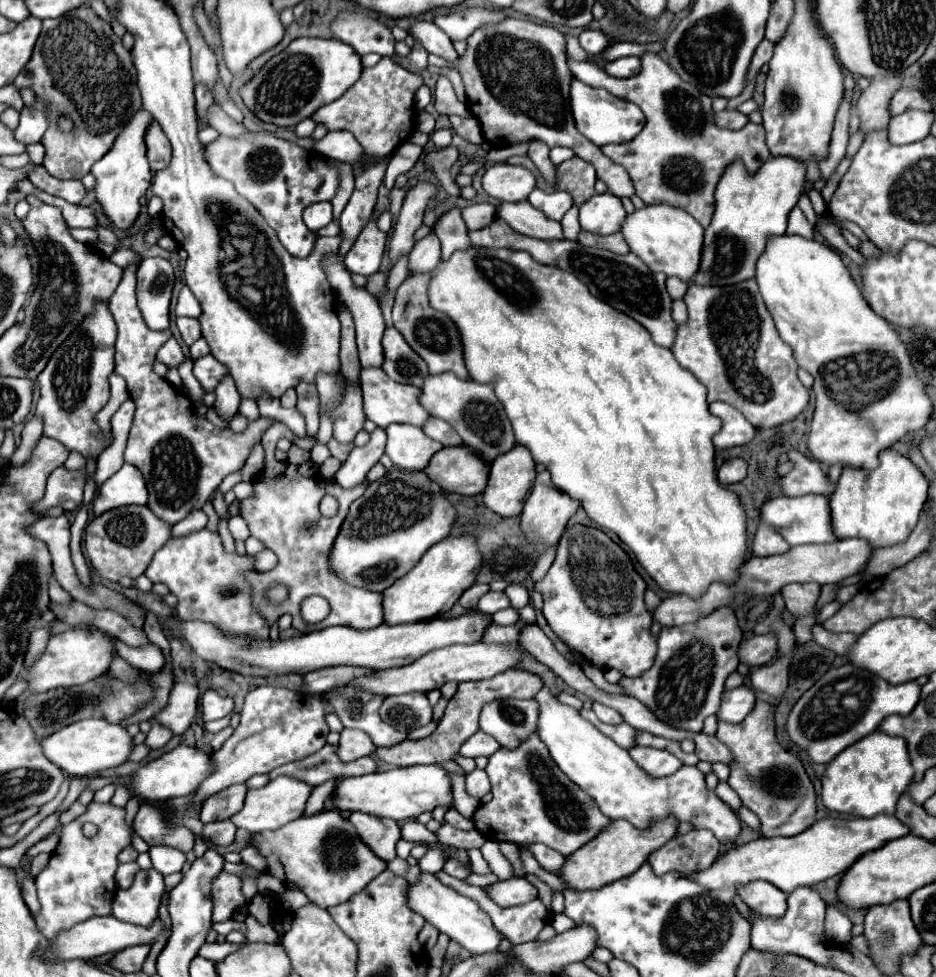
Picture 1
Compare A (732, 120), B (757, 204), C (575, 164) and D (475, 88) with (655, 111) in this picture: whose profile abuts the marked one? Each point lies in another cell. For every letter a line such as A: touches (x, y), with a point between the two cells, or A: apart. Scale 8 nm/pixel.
A: touches (715, 124)
B: touches (723, 173)
C: apart
D: touches (622, 165)

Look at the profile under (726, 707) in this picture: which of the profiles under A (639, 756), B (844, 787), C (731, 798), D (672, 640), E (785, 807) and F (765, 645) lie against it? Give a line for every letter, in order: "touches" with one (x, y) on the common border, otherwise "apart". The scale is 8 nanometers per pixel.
A: apart
B: apart
C: apart
D: touches (719, 702)
E: touches (742, 720)
F: apart

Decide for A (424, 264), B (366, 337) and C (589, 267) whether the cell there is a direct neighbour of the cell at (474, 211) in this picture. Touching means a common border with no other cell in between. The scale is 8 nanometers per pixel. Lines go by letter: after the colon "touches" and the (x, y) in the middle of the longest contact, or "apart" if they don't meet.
A: apart
B: apart
C: touches (483, 227)

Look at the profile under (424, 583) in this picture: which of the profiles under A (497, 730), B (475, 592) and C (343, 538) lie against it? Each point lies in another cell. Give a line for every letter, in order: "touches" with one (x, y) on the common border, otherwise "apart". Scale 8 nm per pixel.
A: apart
B: touches (465, 591)
C: touches (415, 564)

